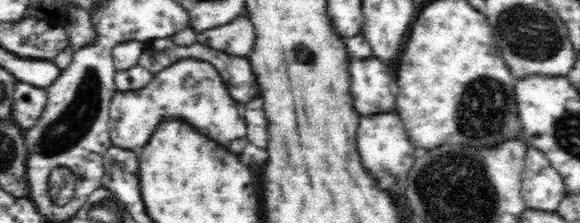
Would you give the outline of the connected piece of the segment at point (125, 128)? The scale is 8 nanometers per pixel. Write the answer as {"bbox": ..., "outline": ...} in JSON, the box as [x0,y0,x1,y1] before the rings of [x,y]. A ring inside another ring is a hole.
{"bbox":[109,59,248,153],"outline":[[[186,59],[174,63],[172,67],[168,67],[160,71],[148,82],[142,89],[120,91],[116,90],[112,96],[109,105],[109,133],[111,145],[128,151],[142,149],[152,137],[153,131],[162,120],[170,118],[180,118],[184,122],[190,122],[199,133],[206,133],[208,137],[216,137],[216,141],[220,141],[220,145],[230,151],[230,153],[244,153],[246,145],[248,145],[247,125],[242,115],[240,115],[241,107],[234,99],[230,99],[231,94],[224,89],[222,81],[218,79],[216,69],[210,63],[200,63],[194,59]]]}

